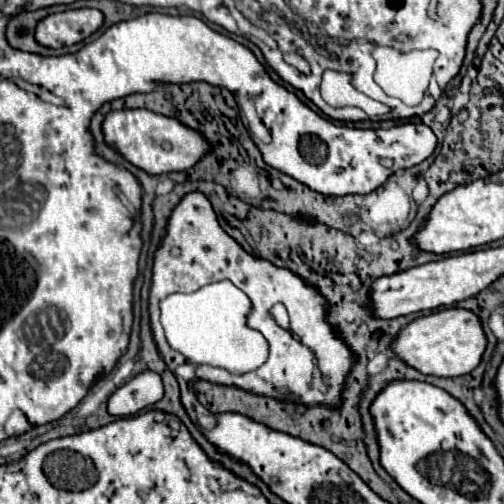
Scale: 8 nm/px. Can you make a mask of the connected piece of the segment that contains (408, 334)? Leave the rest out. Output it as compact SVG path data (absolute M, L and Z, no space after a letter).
M445 308L429 316L415 318L411 324L403 326L399 334L391 340L389 350L393 358L403 360L409 368L431 376L463 376L469 374L481 360L485 350L485 334L481 330L479 318L461 308Z

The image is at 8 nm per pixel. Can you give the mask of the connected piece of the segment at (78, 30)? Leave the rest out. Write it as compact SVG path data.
M95 8L67 10L45 16L35 28L35 40L47 48L71 46L91 36L103 24L103 14Z

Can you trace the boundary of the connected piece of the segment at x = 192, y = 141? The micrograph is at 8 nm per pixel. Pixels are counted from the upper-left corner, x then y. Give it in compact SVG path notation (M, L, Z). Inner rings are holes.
M111 110L103 118L101 130L105 142L111 148L115 148L127 162L151 176L187 170L209 150L209 144L199 132L189 130L173 118L149 110Z

